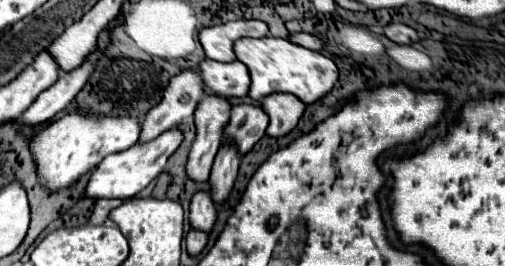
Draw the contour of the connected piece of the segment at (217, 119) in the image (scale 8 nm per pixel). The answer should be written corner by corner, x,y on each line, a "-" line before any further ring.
205,96
195,110
197,138
189,152
189,162
185,166
187,178
203,184
209,180
213,158
219,150
219,134
221,124
225,124
225,116
229,116
231,104
223,96

